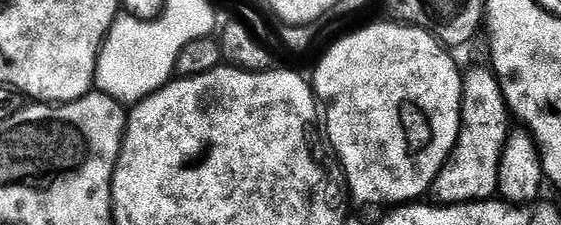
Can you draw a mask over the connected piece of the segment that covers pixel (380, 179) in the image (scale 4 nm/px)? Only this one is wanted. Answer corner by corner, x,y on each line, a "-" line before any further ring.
397,21
378,22
375,26
366,26
347,38
342,38
322,59
314,70
312,77
312,89
317,101
324,107
324,125
326,137
330,140
330,149
336,155
336,161
344,175
349,193
354,193
358,202
367,202
370,206
386,206
391,204
410,204
422,193
429,191
434,185
436,176
442,171
442,166
448,160
452,148
458,139
458,129
462,123
462,80
463,71
458,71
454,58
449,49
443,46
437,38
428,30
422,30
419,26
407,26

